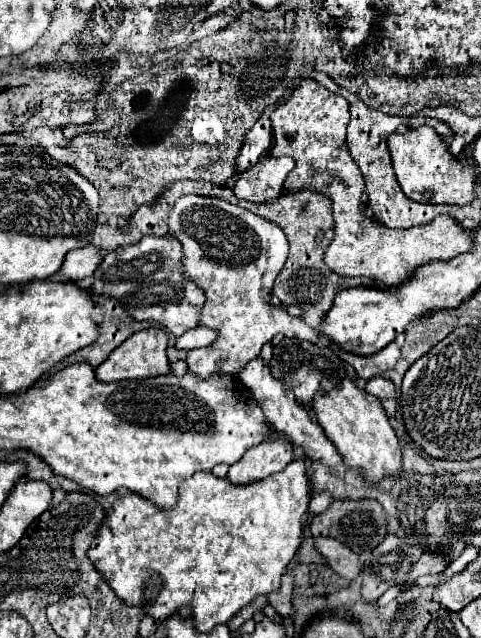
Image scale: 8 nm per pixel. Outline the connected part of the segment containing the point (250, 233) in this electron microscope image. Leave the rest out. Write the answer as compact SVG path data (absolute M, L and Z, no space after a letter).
M189 194L173 204L169 228L171 234L175 234L175 238L183 244L183 270L195 284L199 284L199 288L205 290L207 296L207 304L201 312L201 326L219 330L219 338L211 346L187 352L187 366L199 378L209 378L211 374L227 374L237 378L243 364L259 356L261 346L275 334L331 346L337 350L339 358L351 364L357 376L363 380L381 376L399 360L399 346L395 342L371 356L343 352L331 340L311 328L303 318L289 316L285 310L279 310L271 304L271 288L287 260L289 244L283 230L279 230L269 220L263 220L253 212L219 198Z

